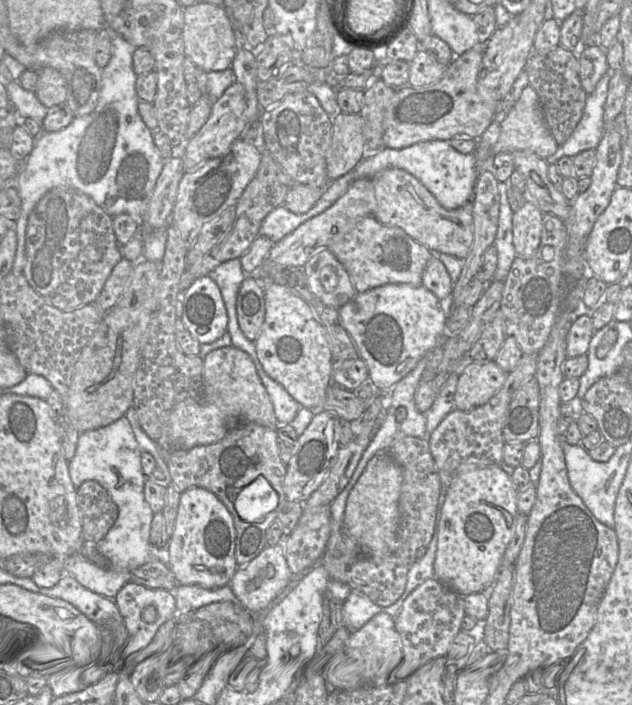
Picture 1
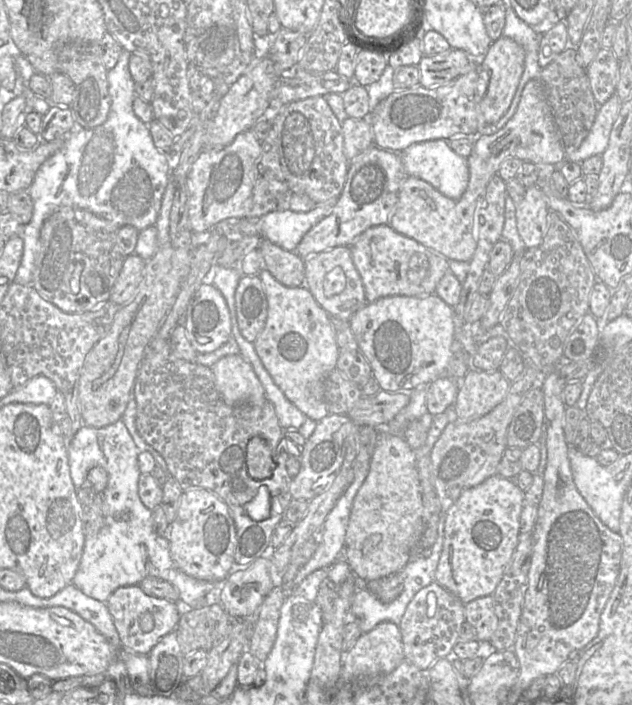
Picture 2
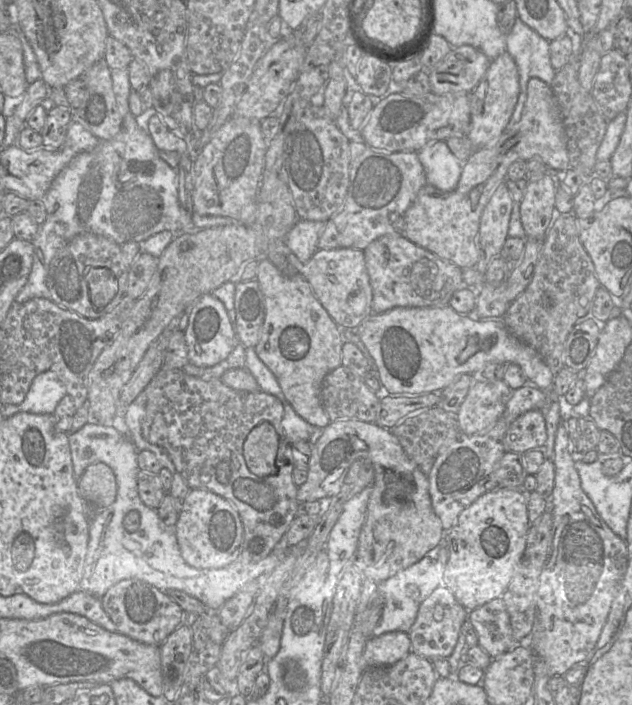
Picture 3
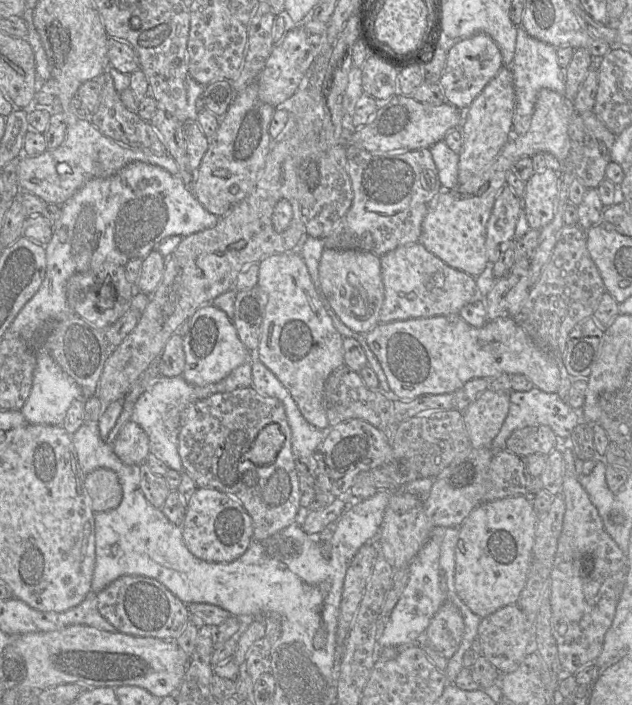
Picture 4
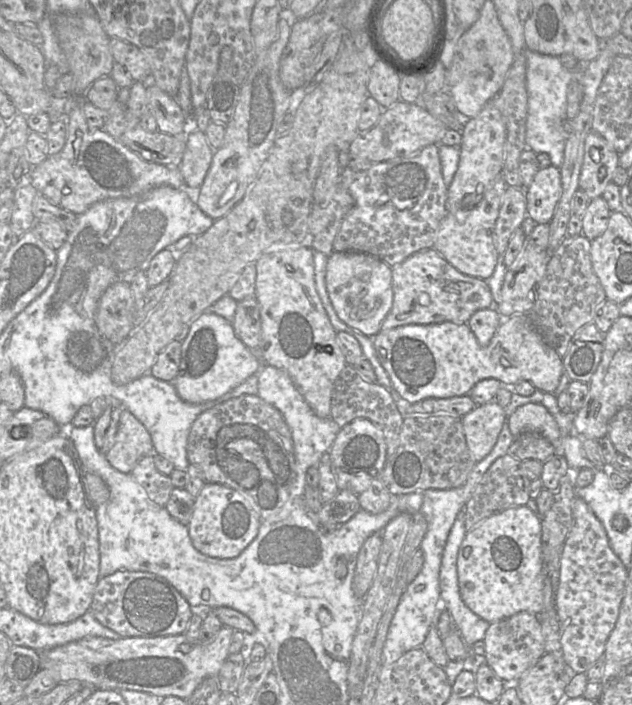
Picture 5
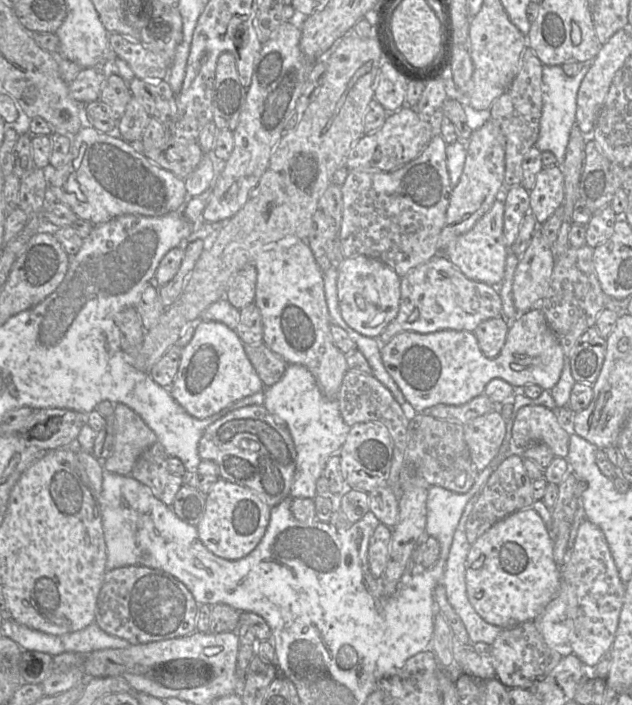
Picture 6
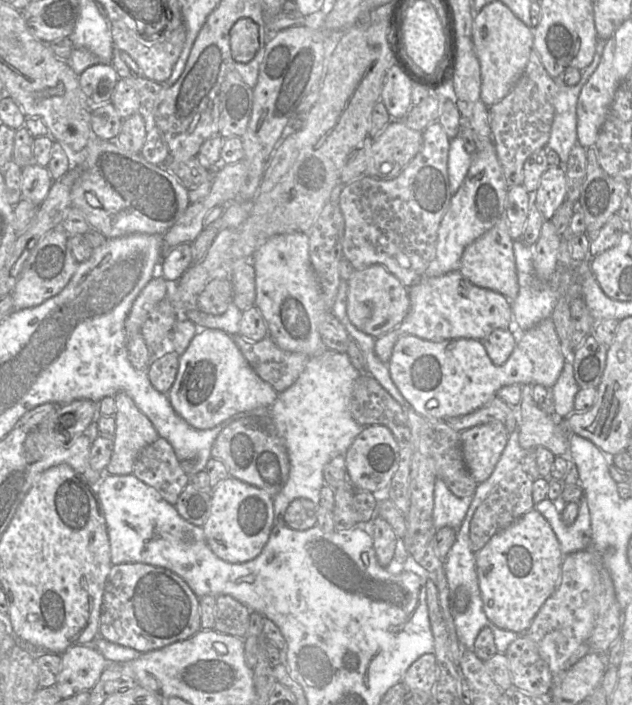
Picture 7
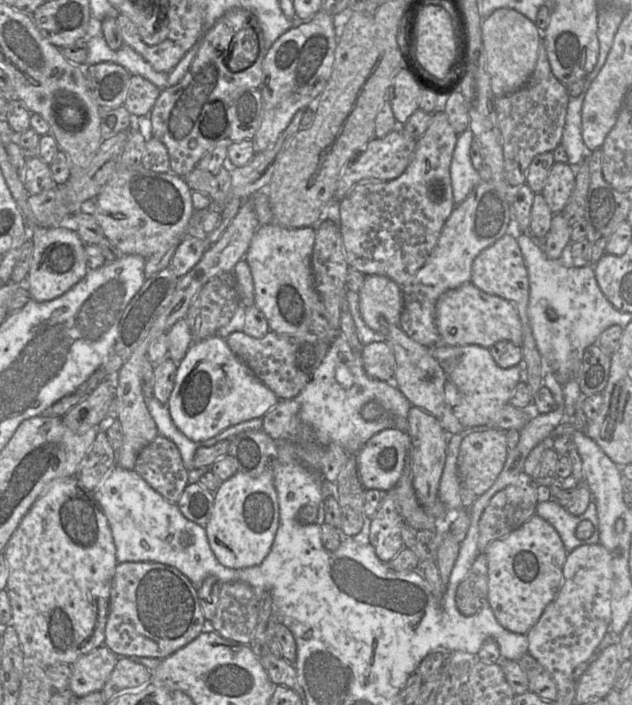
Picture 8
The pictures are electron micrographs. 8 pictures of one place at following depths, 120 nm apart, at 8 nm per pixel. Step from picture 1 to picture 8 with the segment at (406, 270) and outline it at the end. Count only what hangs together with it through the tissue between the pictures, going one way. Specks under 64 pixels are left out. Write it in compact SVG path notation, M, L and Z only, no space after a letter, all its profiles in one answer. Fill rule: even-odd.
M472 282L450 289L440 296L435 307L435 322L444 345L476 344L490 348L495 343L506 340L522 347L522 325L512 303L485 293ZM386 339L364 345L361 355L363 368L369 377L386 382L393 381L396 359Z

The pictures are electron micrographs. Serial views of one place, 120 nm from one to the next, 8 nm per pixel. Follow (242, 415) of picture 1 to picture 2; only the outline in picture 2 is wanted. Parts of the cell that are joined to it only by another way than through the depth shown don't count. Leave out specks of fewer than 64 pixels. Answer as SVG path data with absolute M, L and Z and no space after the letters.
M240 354L220 358L211 371L226 404L262 406L267 402L264 388L251 364Z

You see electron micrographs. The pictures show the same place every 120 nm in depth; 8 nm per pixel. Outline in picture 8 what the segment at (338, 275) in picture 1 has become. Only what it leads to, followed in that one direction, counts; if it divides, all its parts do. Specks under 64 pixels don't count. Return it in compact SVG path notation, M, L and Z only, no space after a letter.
M365 275L358 294L360 314L369 328L386 336L390 327L399 325L403 294L394 280L383 275Z

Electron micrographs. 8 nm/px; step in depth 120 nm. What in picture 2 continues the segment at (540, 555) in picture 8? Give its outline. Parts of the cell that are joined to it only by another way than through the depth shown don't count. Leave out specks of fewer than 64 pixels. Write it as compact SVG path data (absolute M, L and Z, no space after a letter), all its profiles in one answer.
M498 474L464 490L445 515L443 549L435 572L435 581L464 604L482 596L492 595L518 545L523 506L524 491L514 480Z

